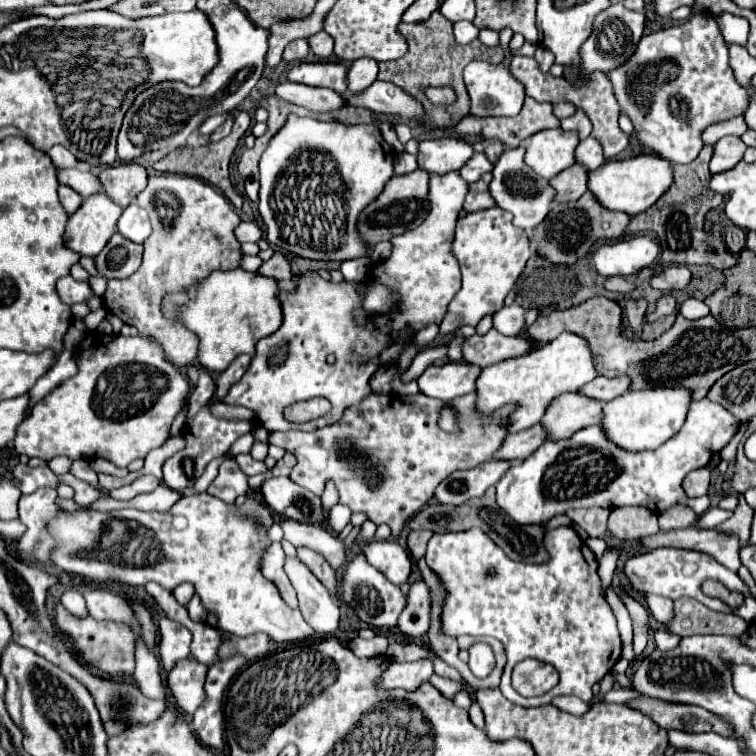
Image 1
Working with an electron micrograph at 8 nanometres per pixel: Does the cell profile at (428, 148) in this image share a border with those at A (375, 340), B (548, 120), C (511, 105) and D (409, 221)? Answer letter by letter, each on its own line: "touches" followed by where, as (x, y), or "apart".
A: touches (444, 173)
B: touches (457, 134)
C: apart
D: touches (424, 169)

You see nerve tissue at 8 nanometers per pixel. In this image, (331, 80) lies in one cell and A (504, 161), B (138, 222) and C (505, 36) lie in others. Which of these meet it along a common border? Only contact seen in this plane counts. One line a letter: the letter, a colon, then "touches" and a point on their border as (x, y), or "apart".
A: apart
B: apart
C: apart

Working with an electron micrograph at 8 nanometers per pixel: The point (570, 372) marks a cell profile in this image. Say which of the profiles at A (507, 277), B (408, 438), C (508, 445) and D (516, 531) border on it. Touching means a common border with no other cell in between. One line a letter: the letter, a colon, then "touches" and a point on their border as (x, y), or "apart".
A: apart
B: touches (497, 409)
C: touches (524, 429)
D: apart

